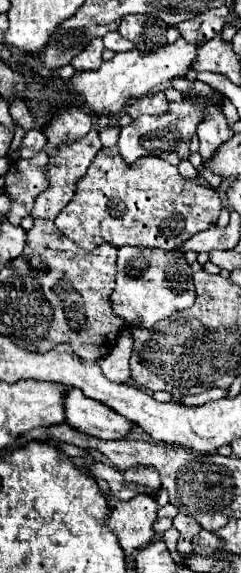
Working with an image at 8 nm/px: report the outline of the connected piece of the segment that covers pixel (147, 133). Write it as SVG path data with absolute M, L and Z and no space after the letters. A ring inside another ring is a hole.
M183 96L179 102L169 102L169 108L161 116L139 116L129 126L121 128L119 152L125 162L135 162L141 156L159 156L169 164L177 166L181 160L189 158L189 142L197 134L197 126L203 122L203 110L197 100Z

